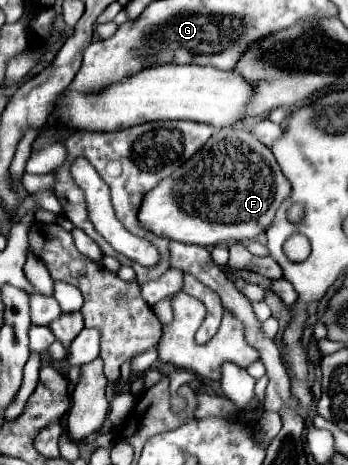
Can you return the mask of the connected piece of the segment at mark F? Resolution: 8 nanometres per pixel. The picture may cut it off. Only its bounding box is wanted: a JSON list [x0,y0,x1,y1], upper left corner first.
[139,126,289,246]

